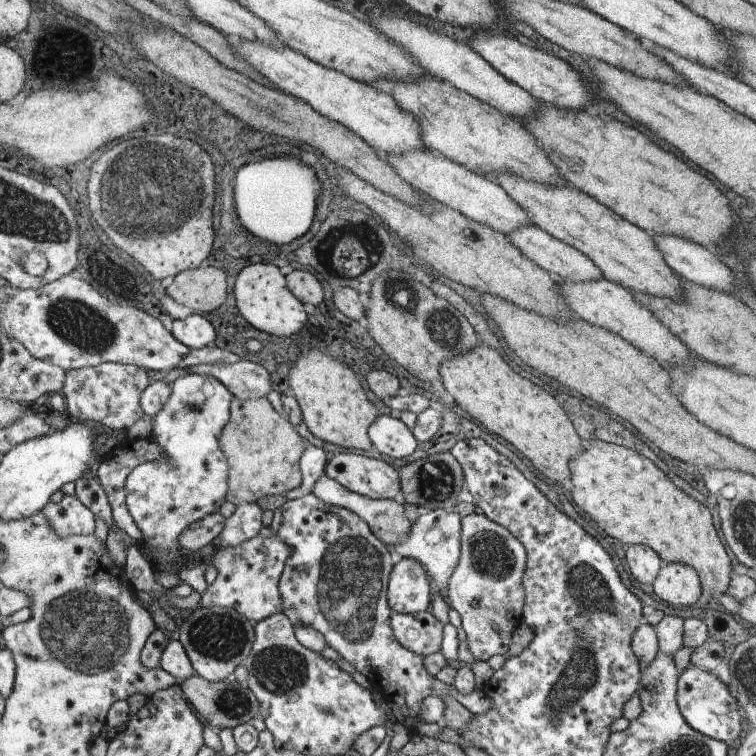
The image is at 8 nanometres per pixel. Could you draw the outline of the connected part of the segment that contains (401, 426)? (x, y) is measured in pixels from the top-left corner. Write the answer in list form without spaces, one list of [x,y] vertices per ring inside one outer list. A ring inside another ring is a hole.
[[[382,414],[371,424],[370,437],[378,452],[398,460],[410,456],[418,448],[418,442],[408,426],[391,415]]]

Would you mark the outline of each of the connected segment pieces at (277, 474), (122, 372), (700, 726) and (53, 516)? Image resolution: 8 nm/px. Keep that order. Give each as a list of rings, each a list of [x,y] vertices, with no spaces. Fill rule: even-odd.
[[[267,397],[247,401],[234,398],[232,418],[223,428],[219,441],[232,469],[226,498],[232,504],[256,503],[264,496],[285,495],[303,483],[298,462],[304,452],[304,440],[294,426],[274,410]]]
[[[112,361],[95,367],[68,370],[60,393],[63,396],[62,403],[70,416],[103,424],[115,431],[126,431],[145,415],[141,404],[142,394],[153,382],[144,368]]]
[[[692,664],[684,669],[678,682],[678,705],[684,720],[696,729],[696,732],[726,744],[737,745],[736,738],[742,734],[740,708],[736,704],[736,698],[728,692],[728,686],[722,684],[714,672],[708,672],[707,669]]]
[[[66,494],[59,503],[50,502],[42,514],[61,537],[94,534],[94,515],[76,494]]]

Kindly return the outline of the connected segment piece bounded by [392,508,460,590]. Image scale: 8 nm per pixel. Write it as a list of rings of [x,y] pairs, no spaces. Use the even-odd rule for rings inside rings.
[[[431,509],[430,512],[420,516],[412,525],[412,534],[404,544],[396,544],[392,549],[397,558],[414,558],[423,564],[431,575],[432,582],[439,590],[444,590],[448,580],[455,572],[460,558],[460,516],[456,510]]]

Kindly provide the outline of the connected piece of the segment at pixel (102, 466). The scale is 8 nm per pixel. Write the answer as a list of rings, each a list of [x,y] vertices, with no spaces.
[[[149,436],[140,438],[139,440],[122,440],[122,442],[116,444],[111,452],[99,462],[97,478],[108,498],[113,519],[115,520],[116,525],[130,537],[130,540],[137,540],[140,542],[142,540],[142,532],[140,532],[140,528],[136,526],[133,516],[130,514],[126,504],[125,484],[127,476],[136,468],[136,466],[143,462],[158,459],[166,460],[166,458],[169,458],[169,456],[165,456],[162,448],[154,442],[151,436]]]

